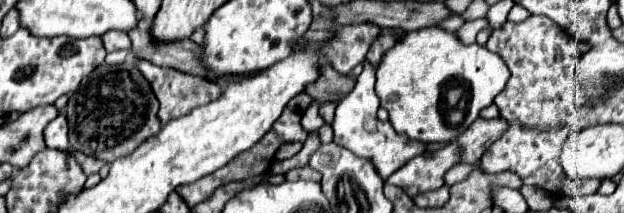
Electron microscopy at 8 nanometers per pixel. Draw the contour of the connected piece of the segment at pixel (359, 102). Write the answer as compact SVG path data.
M364 61L364 71L356 77L356 87L354 91L344 97L334 111L334 143L350 149L354 155L358 157L366 157L372 161L374 169L378 169L378 175L386 181L386 177L390 177L396 169L400 169L402 165L406 165L412 157L422 155L424 153L424 143L420 141L410 141L406 139L406 135L400 135L394 131L394 127L388 121L378 121L376 111L380 107L380 99L374 91L374 83L376 83L376 69Z

